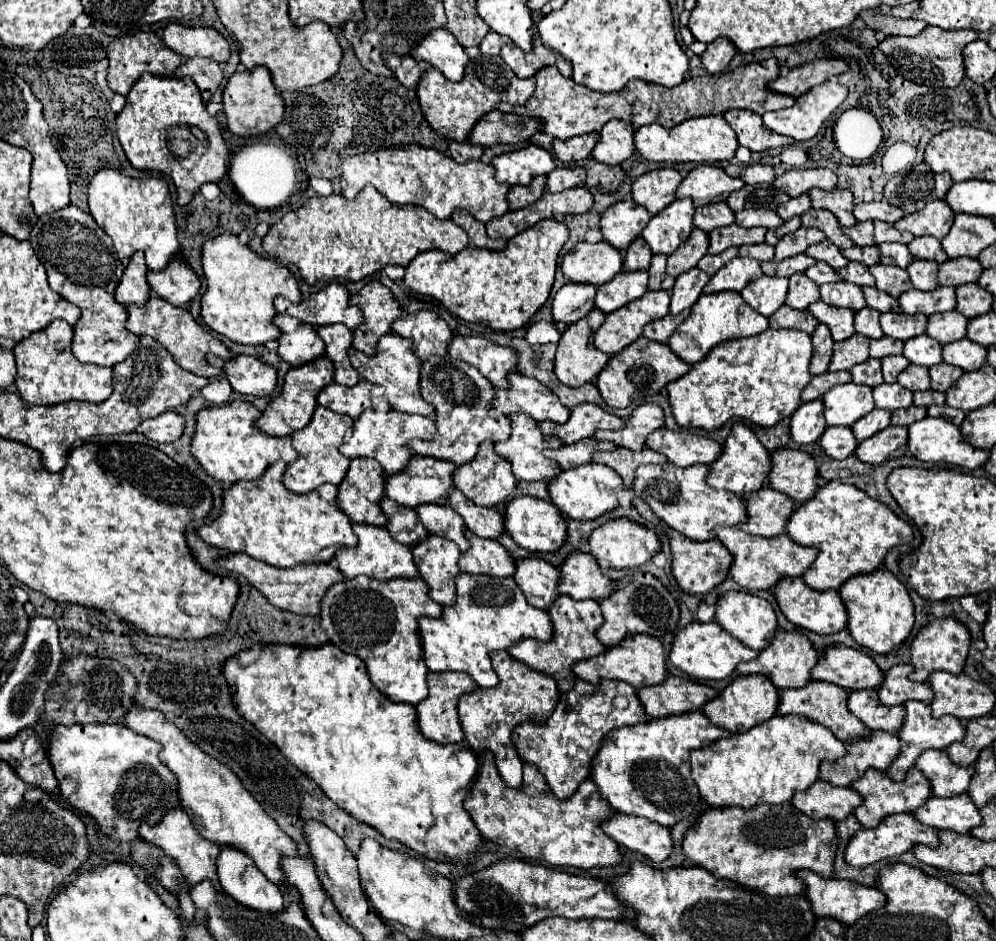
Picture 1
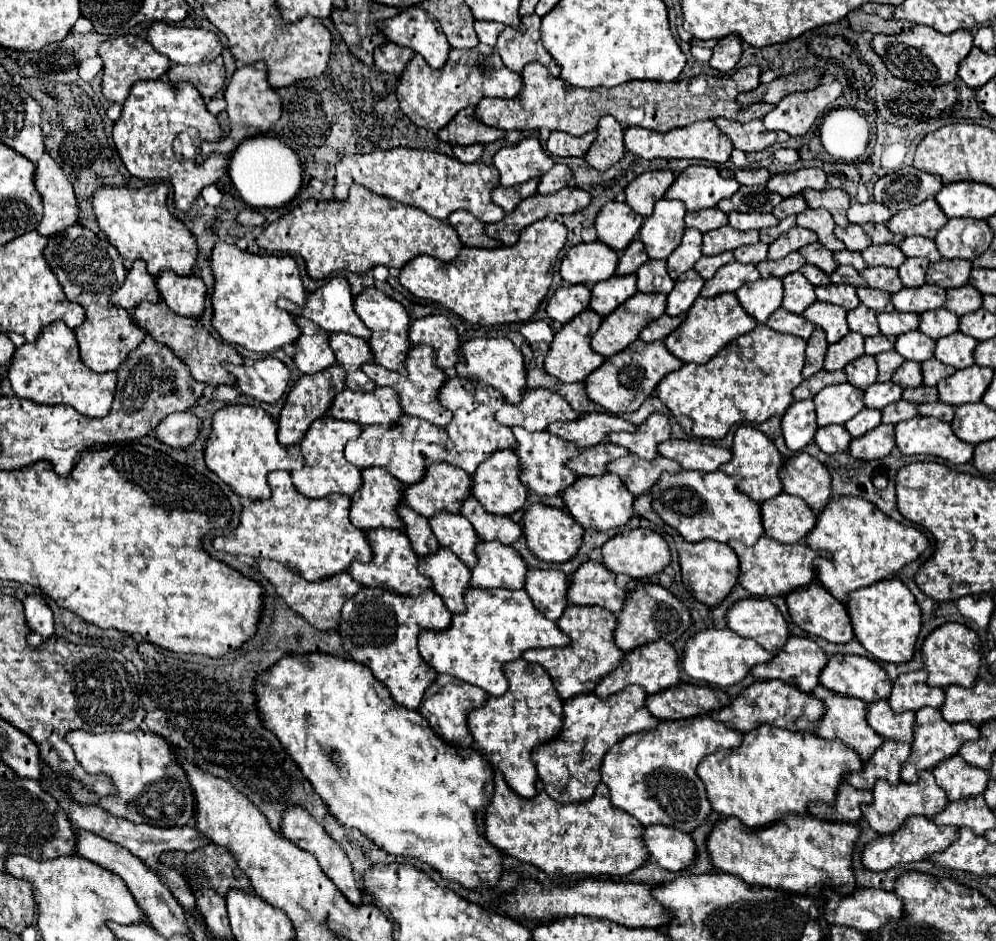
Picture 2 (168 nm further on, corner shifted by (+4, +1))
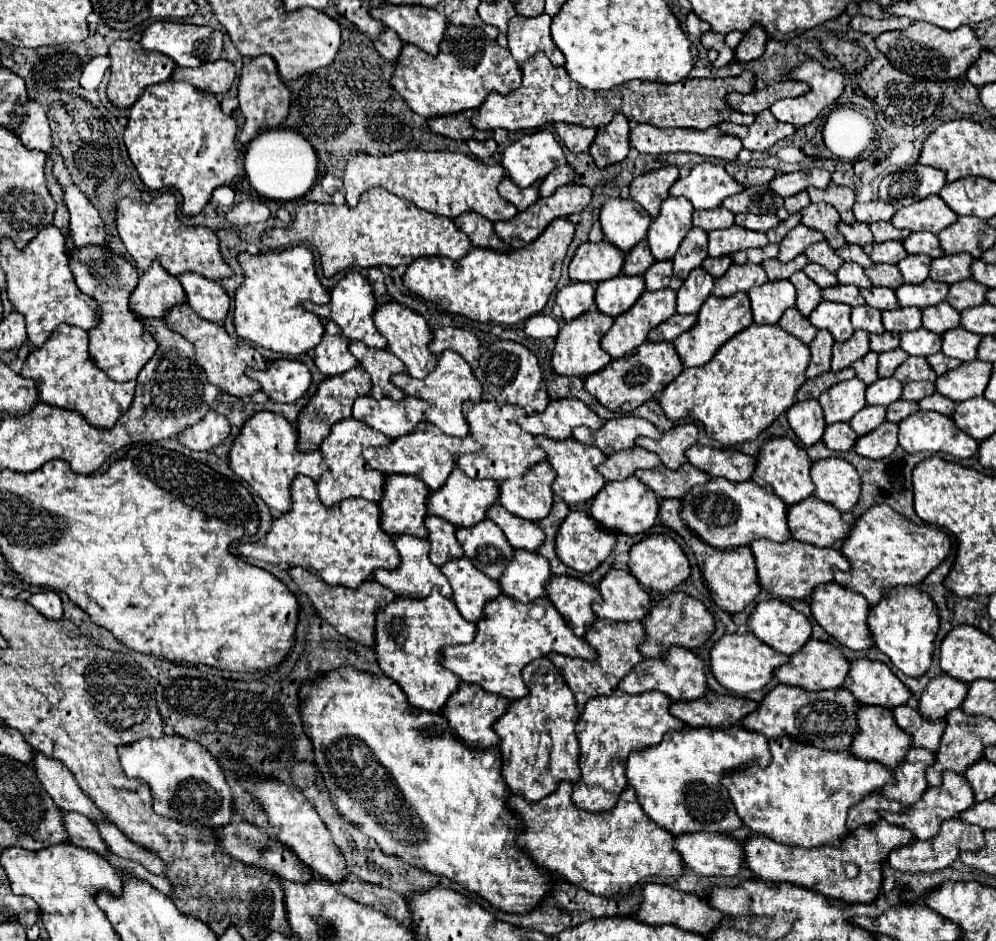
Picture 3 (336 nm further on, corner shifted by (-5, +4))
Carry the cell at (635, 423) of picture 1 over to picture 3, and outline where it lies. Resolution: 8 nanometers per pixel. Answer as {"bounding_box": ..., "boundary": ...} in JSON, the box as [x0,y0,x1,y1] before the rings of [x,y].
{"bounding_box":[639,424,697,470],"boundary":[[[679,424],[663,434],[661,440],[651,440],[651,438],[639,438],[639,448],[655,452],[661,462],[669,470],[677,470],[687,462],[685,450],[697,444],[697,426],[695,424]]]}

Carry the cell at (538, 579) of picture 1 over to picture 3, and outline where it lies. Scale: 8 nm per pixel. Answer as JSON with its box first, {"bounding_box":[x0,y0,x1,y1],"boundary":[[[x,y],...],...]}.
{"bounding_box":[547,576,601,638],"boundary":[[[553,576],[547,584],[547,598],[561,612],[573,632],[579,634],[579,638],[585,638],[585,632],[597,620],[591,606],[601,600],[599,590],[571,576]]]}

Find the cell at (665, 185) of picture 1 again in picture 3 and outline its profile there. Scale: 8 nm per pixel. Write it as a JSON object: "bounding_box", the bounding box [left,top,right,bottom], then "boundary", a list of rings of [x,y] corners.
{"bounding_box":[631,166,679,218],"boundary":[[[665,166],[637,176],[631,182],[631,200],[639,202],[655,218],[659,214],[661,202],[669,196],[669,188],[677,178],[679,170],[675,166]]]}

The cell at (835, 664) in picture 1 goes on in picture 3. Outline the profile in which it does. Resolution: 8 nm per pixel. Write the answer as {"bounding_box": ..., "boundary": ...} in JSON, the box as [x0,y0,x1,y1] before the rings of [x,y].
{"bounding_box":[843,658,911,706],"boundary":[[[867,658],[851,662],[851,670],[843,684],[859,704],[869,706],[903,706],[911,700],[911,690],[883,664]]]}

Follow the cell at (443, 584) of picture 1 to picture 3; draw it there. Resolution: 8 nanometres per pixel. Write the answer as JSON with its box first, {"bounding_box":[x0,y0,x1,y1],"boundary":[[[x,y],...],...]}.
{"bounding_box":[441,558,501,622],"boundary":[[[467,558],[443,564],[441,572],[453,586],[453,602],[469,622],[479,622],[485,616],[483,606],[501,594],[499,582],[479,572]]]}

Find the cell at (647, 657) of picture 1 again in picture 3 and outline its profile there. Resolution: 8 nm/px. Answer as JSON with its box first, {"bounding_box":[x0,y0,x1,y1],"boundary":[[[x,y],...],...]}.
{"bounding_box":[619,648,707,700],"boundary":[[[671,648],[665,660],[655,660],[655,658],[645,658],[639,666],[635,666],[631,670],[631,674],[627,674],[619,688],[627,694],[641,694],[641,692],[651,692],[651,690],[659,690],[663,694],[667,694],[673,700],[699,700],[705,696],[707,692],[707,678],[705,678],[705,664],[703,660],[687,648]]]}

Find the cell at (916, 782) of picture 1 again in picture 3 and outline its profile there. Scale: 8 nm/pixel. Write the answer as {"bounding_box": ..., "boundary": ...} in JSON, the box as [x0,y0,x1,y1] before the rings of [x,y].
{"bounding_box":[883,772,975,840],"boundary":[[[943,772],[943,784],[939,788],[929,788],[927,794],[923,794],[923,798],[903,814],[895,814],[895,812],[883,814],[883,820],[887,820],[893,826],[901,826],[901,828],[911,830],[917,840],[931,840],[939,834],[941,822],[945,822],[947,818],[959,816],[963,810],[971,808],[973,804],[975,804],[975,796],[973,796],[969,782],[963,778],[963,774]]]}

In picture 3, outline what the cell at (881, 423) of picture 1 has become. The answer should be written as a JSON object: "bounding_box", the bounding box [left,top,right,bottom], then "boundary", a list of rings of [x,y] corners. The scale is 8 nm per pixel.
{"bounding_box":[851,406,885,436],"boundary":[[[863,406],[853,418],[851,418],[851,428],[855,430],[857,436],[865,436],[867,432],[875,430],[881,422],[885,420],[885,408],[883,406]]]}

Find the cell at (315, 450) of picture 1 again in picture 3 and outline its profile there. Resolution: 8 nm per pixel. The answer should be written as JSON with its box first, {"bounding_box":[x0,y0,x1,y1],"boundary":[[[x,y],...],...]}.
{"bounding_box":[317,418,391,506],"boundary":[[[347,418],[337,422],[331,428],[331,434],[323,440],[321,444],[321,452],[323,458],[329,466],[329,472],[325,472],[321,476],[321,480],[317,482],[317,490],[319,490],[319,498],[325,506],[335,506],[341,500],[347,498],[365,498],[371,502],[379,502],[383,496],[383,484],[385,484],[385,476],[379,474],[377,470],[373,470],[365,458],[363,458],[363,450],[371,448],[371,446],[387,446],[391,444],[391,438],[387,438],[385,434],[379,434],[375,428],[355,420],[355,418]]]}

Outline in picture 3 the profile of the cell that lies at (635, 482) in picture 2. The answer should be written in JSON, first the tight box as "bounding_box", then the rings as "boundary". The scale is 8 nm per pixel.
{"bounding_box":[637,462,711,498],"boundary":[[[689,462],[683,464],[679,470],[669,470],[663,464],[653,470],[637,470],[637,478],[647,484],[659,498],[685,498],[687,490],[693,486],[705,484],[711,480],[705,472],[691,466]]]}

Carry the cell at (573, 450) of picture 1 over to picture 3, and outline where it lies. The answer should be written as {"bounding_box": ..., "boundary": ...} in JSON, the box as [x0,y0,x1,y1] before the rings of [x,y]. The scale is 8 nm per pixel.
{"bounding_box":[599,448,661,480],"boundary":[[[635,448],[607,456],[607,462],[599,466],[599,474],[603,474],[607,480],[625,480],[633,476],[639,468],[655,468],[659,464],[661,458],[657,454],[643,448]]]}

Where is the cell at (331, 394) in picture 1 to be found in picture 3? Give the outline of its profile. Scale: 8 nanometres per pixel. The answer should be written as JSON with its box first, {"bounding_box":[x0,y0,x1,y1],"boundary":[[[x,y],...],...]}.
{"bounding_box":[353,396,427,438],"boundary":[[[363,396],[353,404],[353,418],[387,434],[389,438],[413,434],[417,424],[425,422],[425,412],[427,402],[411,396],[401,402],[391,398],[375,400],[373,396]]]}

